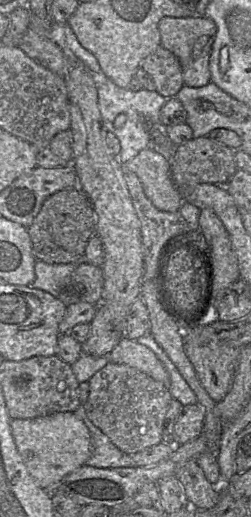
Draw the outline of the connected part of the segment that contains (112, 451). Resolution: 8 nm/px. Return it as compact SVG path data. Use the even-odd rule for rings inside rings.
M89 382L79 384L79 407L74 411L87 426L92 440L92 454L85 465L96 468L135 467L133 460L121 451L98 427L96 427L86 414L85 405L90 391Z

